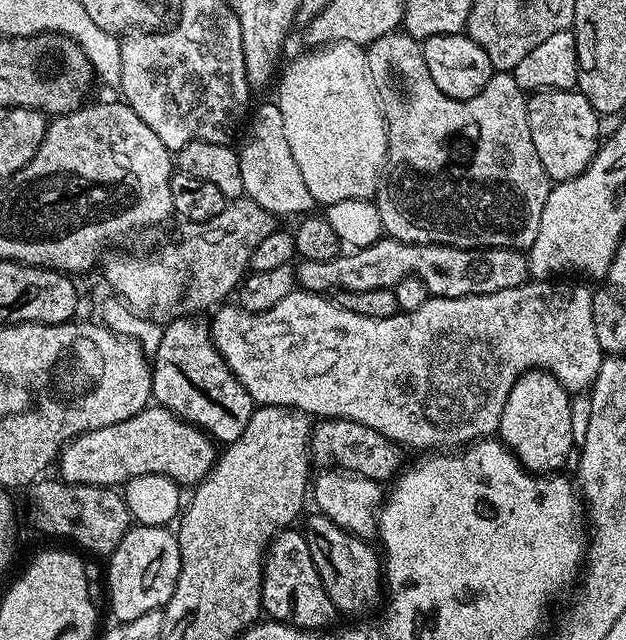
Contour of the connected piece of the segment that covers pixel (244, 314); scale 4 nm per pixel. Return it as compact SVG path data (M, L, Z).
M552 279L533 280L514 288L499 290L495 294L475 294L463 298L429 296L410 316L405 313L405 310L401 310L396 316L378 320L367 318L363 314L355 314L351 310L342 308L340 303L333 301L332 304L329 301L332 299L328 295L294 290L291 294L287 294L287 298L283 298L283 302L271 306L271 310L266 312L249 312L240 306L218 307L212 313L212 315L214 314L213 320L211 319L213 345L227 362L227 366L235 374L235 378L239 378L239 382L243 382L247 394L251 394L254 405L274 404L280 408L295 408L310 418L354 420L363 426L375 429L386 440L392 440L398 446L410 444L413 448L425 448L421 450L461 450L482 438L492 437L500 429L503 406L507 406L507 394L511 394L515 382L524 372L534 370L549 372L570 394L581 394L592 389L603 359L599 338L595 338L595 322L591 322L593 292L585 289L581 285L584 283L581 282L573 282L577 284L561 283L565 282L554 282Z

